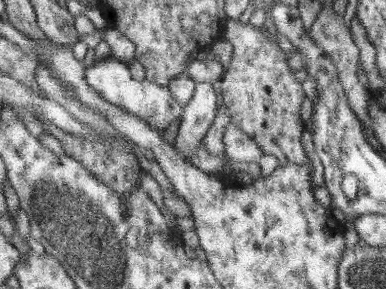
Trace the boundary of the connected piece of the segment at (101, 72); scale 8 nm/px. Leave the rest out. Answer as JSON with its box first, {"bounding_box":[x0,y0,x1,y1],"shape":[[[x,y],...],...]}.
{"bounding_box":[84,57,182,133],"shape":[[[108,57],[102,60],[95,60],[84,71],[85,83],[95,90],[104,100],[120,107],[122,110],[136,115],[146,121],[150,128],[162,133],[180,116],[182,108],[180,103],[174,100],[173,93],[168,86],[154,84],[153,81],[134,80],[126,62]]]}

